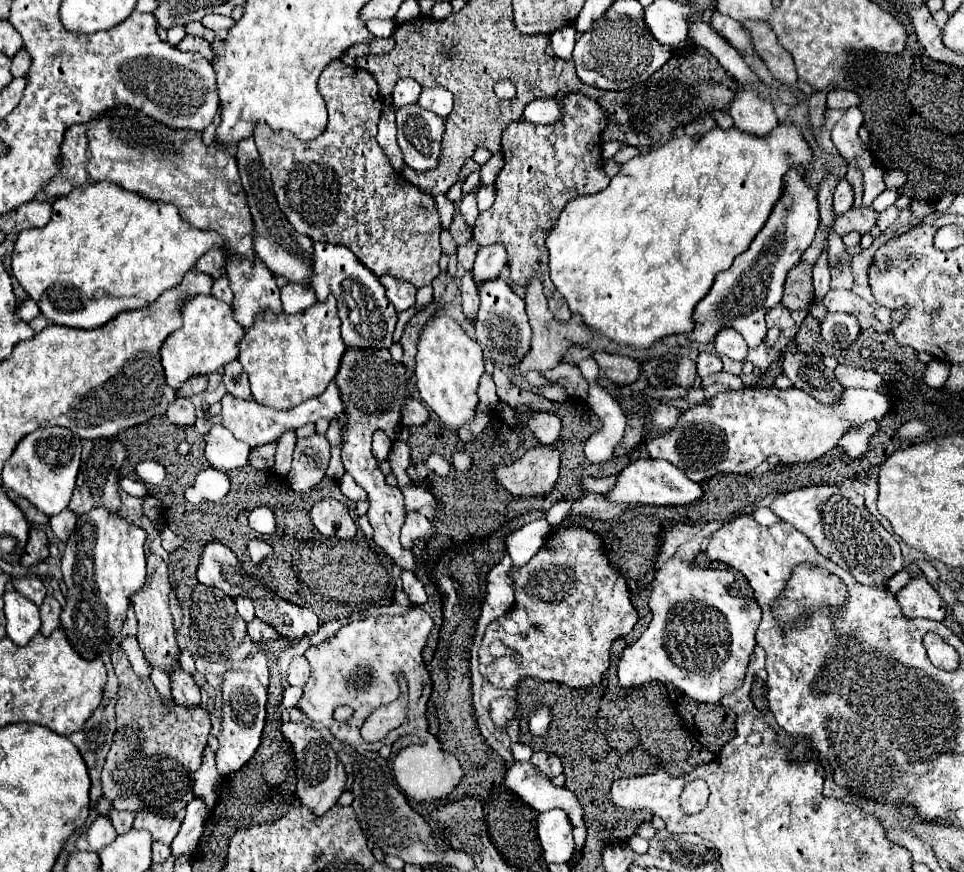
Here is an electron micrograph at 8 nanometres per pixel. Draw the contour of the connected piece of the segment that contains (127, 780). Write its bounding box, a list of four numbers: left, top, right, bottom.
[101,646,211,816]

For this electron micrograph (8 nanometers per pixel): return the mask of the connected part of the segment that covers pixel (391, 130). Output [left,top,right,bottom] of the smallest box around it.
[377,108,405,170]

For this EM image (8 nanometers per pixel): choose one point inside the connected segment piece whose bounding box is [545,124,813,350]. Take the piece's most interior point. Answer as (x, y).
(633, 260)

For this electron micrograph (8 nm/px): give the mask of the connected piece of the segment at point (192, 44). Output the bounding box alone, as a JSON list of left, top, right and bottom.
[177,36,215,62]

